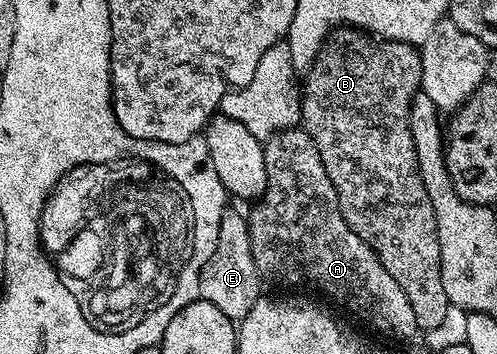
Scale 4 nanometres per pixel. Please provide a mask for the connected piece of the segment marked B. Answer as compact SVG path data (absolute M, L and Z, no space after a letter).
M341 26L329 35L303 77L300 119L304 131L310 134L314 146L318 146L322 166L326 166L326 174L338 194L342 218L346 218L350 230L374 250L378 262L390 270L390 278L402 286L402 294L410 298L410 307L414 309L417 329L427 333L442 323L450 305L446 289L442 287L436 214L421 178L409 127L409 110L412 99L420 91L421 76L422 62L417 45L381 40L358 28Z

